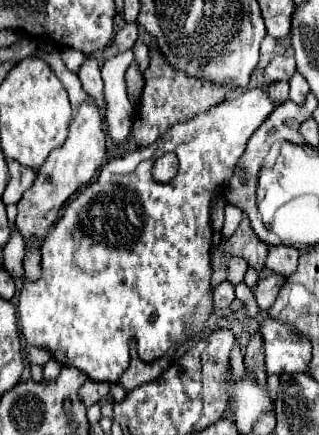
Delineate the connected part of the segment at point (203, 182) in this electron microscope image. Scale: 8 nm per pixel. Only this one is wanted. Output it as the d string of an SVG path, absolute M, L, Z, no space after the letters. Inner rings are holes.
M266 85L242 89L210 111L186 123L176 123L152 145L110 159L102 167L98 181L88 185L68 205L62 219L44 239L42 277L38 281L24 281L18 313L28 345L46 347L60 365L84 371L92 381L118 383L130 365L130 341L136 343L138 357L144 363L152 363L184 335L198 335L214 309L210 285L212 197L224 191L248 139L274 109L276 103L268 97ZM168 151L176 153L180 169L172 181L158 183L152 177L152 165L156 157Z

